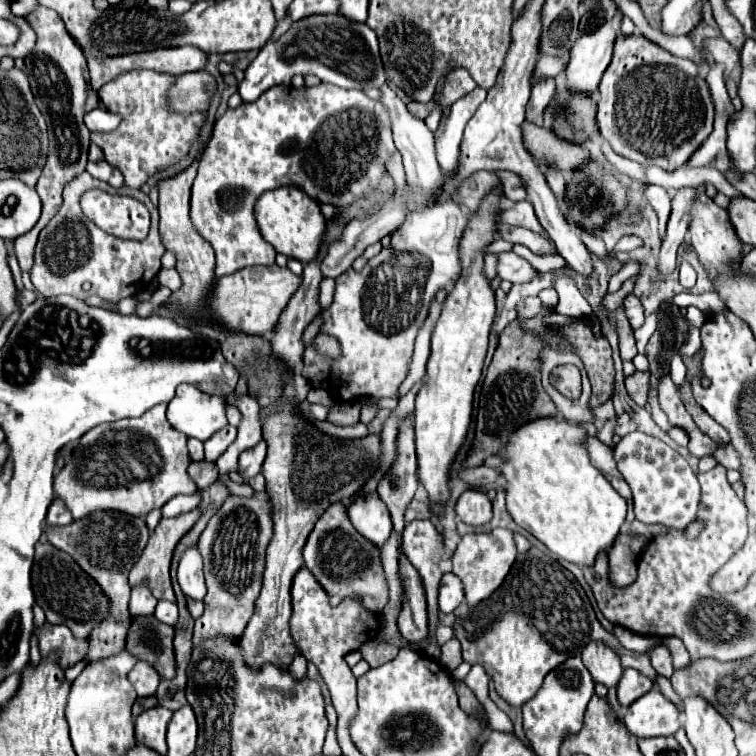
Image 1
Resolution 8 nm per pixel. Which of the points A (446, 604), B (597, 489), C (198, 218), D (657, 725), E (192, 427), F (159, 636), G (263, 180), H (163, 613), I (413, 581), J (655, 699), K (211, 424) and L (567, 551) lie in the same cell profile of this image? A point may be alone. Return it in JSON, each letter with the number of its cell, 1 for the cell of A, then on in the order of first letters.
{"A":1,"B":2,"C":3,"D":4,"E":5,"F":6,"G":3,"H":7,"I":8,"J":4,"K":5,"L":2}

